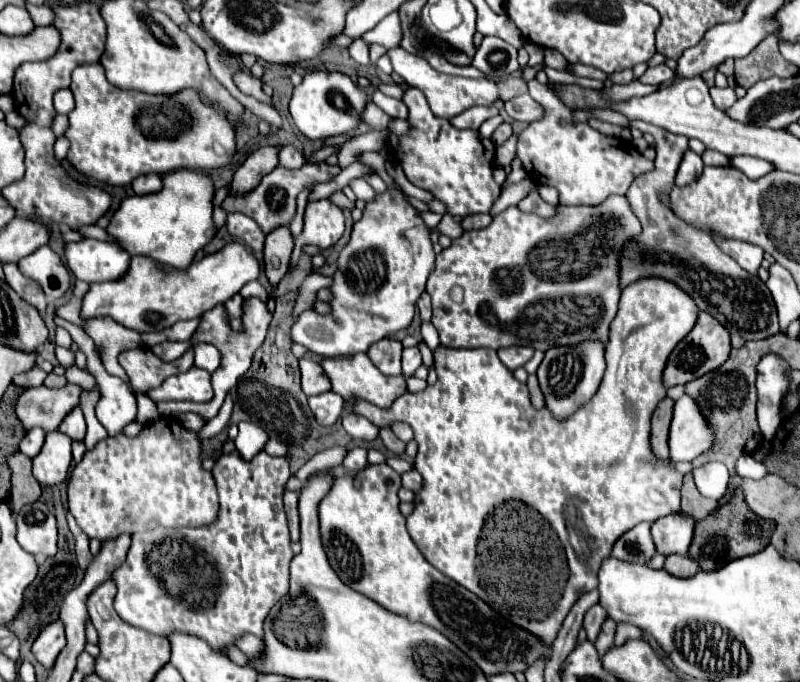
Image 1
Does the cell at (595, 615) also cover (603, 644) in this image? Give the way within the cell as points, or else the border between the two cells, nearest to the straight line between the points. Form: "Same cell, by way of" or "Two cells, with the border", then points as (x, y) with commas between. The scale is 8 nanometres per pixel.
Two cells, with the border (593, 643), (595, 642), (595, 639), (598, 637), (602, 624), (604, 623), (604, 620), (607, 617)

